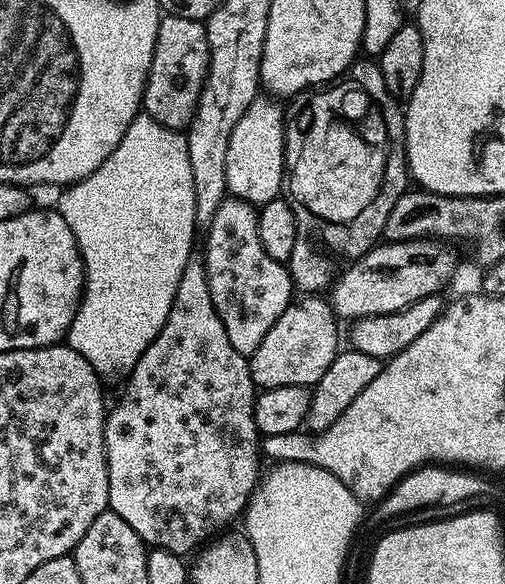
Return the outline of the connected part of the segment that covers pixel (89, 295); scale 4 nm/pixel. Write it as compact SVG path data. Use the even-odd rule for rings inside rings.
M145 115L143 120L130 125L122 134L122 142L94 174L67 185L54 204L55 211L66 218L66 226L70 226L84 260L84 295L74 322L68 327L66 343L78 350L105 381L127 378L138 366L138 358L146 354L150 342L166 326L174 290L178 290L182 270L186 270L186 262L194 255L192 239L198 231L187 135L162 126L152 116Z

